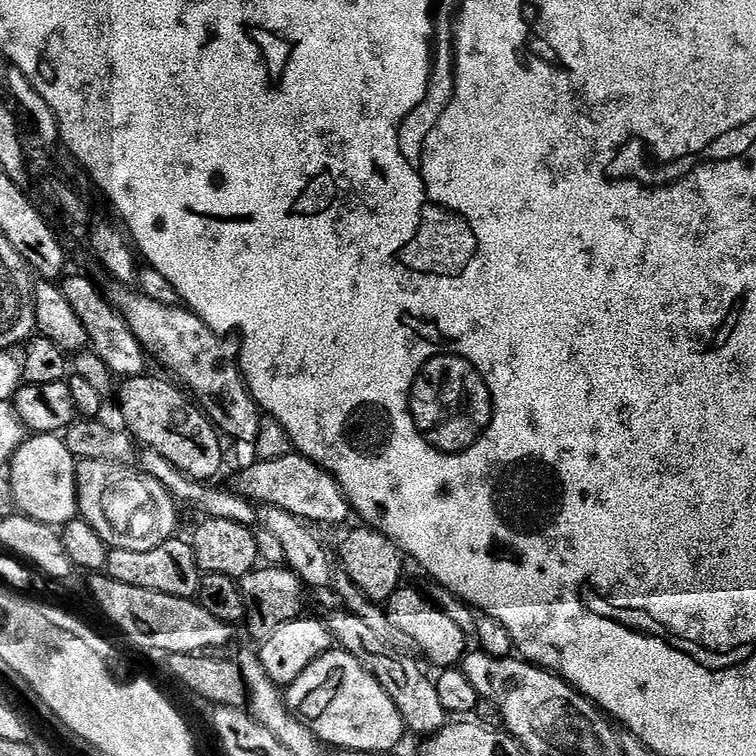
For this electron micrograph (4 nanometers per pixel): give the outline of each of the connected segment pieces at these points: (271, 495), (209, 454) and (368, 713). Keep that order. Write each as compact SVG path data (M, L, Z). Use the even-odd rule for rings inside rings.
M293 450L289 456L282 458L257 459L255 463L237 478L235 487L239 495L247 496L257 505L286 510L312 526L344 524L348 516L353 515L352 505L348 503L344 487L336 481L336 477L310 458L301 456L299 452Z
M150 374L142 377L134 376L125 379L121 383L124 384L121 388L119 385L118 396L120 392L120 416L124 419L123 427L127 429L137 445L157 452L162 458L166 458L174 466L178 466L178 470L182 470L190 478L205 482L215 481L215 476L220 472L220 463L224 460L224 448L220 445L220 440L222 441L221 433L216 425L200 411L199 407L175 383L172 383L173 385L167 384L164 380L154 380L150 376Z
M343 650L327 652L306 666L292 684L287 685L284 701L292 711L293 716L300 717L313 734L320 739L321 744L341 748L345 753L350 750L366 750L370 754L388 752L400 744L400 739L406 736L406 725L398 706L394 706L394 698L382 690L378 678L370 674L350 653Z

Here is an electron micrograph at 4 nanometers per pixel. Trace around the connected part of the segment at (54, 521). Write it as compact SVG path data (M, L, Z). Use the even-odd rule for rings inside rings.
M39 433L31 435L15 451L10 459L12 470L8 472L12 481L13 495L16 498L16 507L25 516L52 528L60 530L65 524L77 519L80 502L77 494L76 465L78 460L71 454L65 439L57 433Z

